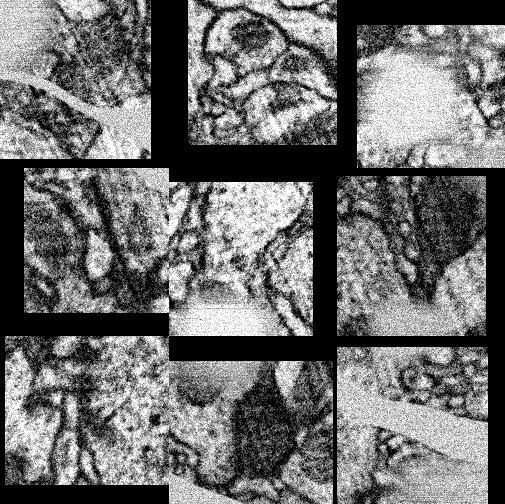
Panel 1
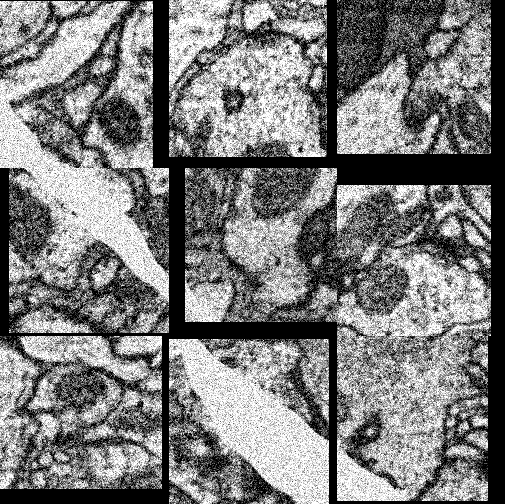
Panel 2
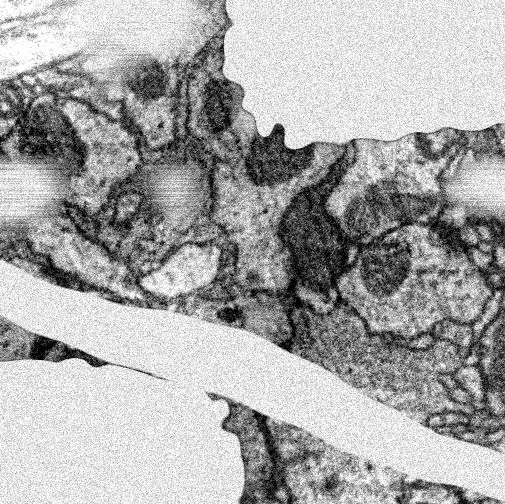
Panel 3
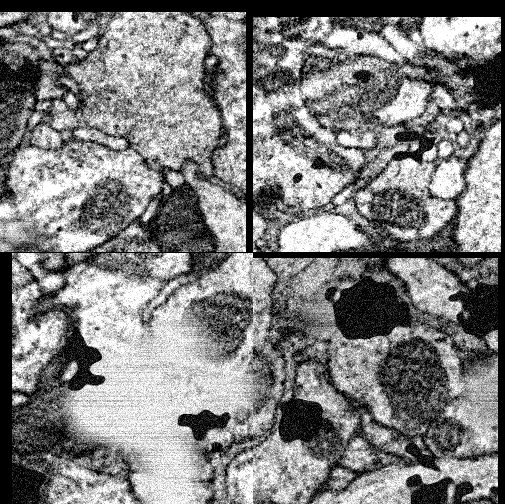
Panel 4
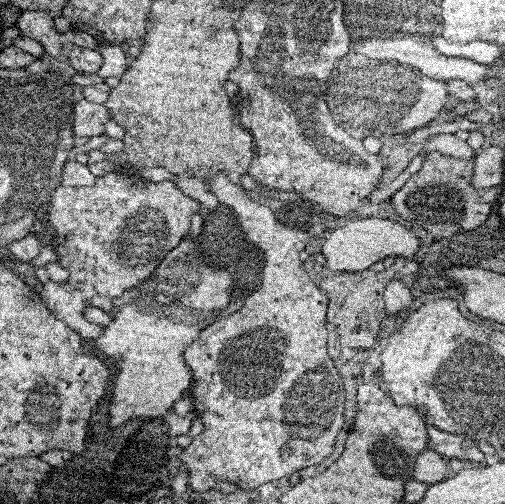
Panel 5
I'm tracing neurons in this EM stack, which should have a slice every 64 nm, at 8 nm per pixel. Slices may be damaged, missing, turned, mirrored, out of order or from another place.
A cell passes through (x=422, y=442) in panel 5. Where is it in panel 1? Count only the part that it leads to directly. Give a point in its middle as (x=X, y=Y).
(x=262, y=194)

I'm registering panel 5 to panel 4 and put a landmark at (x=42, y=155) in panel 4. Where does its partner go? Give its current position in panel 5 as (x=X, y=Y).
(x=78, y=194)

